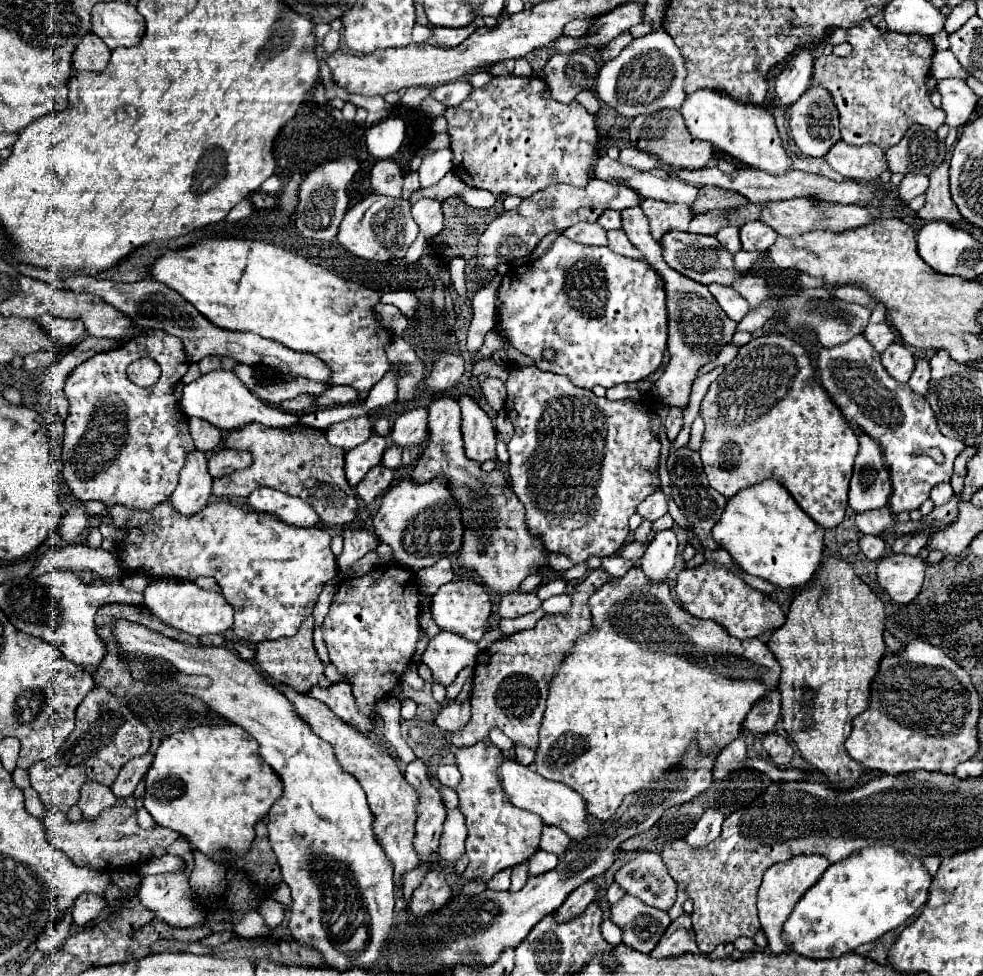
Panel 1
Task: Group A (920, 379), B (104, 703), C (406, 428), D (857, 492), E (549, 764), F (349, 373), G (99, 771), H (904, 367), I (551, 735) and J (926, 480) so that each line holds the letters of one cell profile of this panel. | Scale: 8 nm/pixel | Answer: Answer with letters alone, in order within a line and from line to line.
A
B G
C
D
E I
F
H
J

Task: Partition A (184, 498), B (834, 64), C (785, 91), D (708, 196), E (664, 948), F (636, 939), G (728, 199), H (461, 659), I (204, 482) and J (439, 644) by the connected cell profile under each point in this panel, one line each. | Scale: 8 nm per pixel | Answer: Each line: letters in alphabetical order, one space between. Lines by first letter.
A I
B
C
D G
E
F
H J

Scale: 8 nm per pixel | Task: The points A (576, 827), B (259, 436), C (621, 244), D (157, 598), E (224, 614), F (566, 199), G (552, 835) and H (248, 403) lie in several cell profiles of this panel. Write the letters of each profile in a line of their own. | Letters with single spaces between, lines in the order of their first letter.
A
B
C
D E
F
G
H

